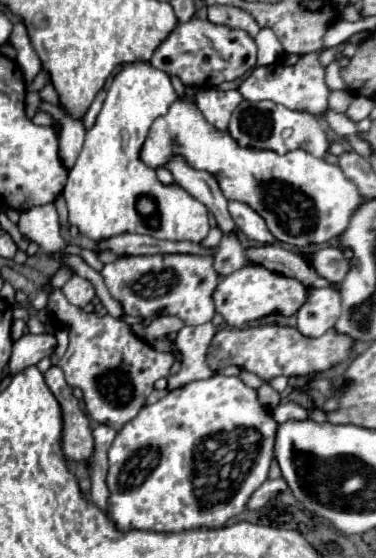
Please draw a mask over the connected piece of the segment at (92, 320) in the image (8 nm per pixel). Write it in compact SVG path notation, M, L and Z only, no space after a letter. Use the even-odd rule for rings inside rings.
M61 290L49 296L49 308L57 324L69 328L69 348L59 360L59 368L65 372L69 386L83 390L85 410L89 418L119 430L123 424L133 420L145 406L147 396L153 392L153 384L169 374L175 362L171 352L155 352L145 340L137 338L129 324L113 316L95 316L95 312L83 312L81 308L67 302Z

